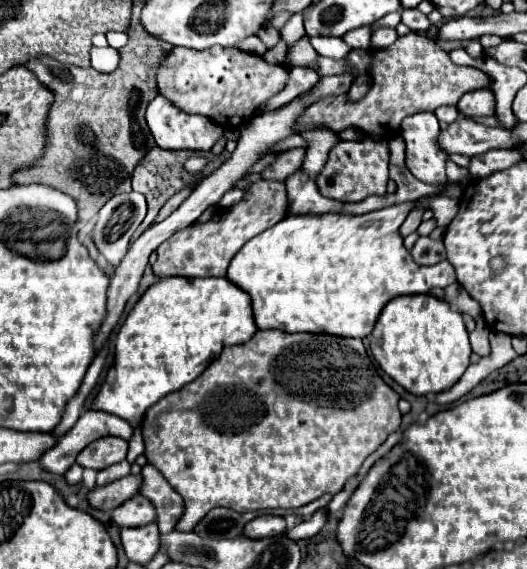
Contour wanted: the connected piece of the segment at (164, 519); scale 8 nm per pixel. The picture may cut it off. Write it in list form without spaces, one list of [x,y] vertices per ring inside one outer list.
[[[147,463],[141,473],[145,481],[139,493],[145,495],[149,501],[153,501],[157,509],[159,531],[171,533],[171,529],[175,529],[175,523],[183,513],[183,497],[179,497],[179,493],[171,489],[171,485],[167,485],[167,479],[159,475],[151,463]]]

